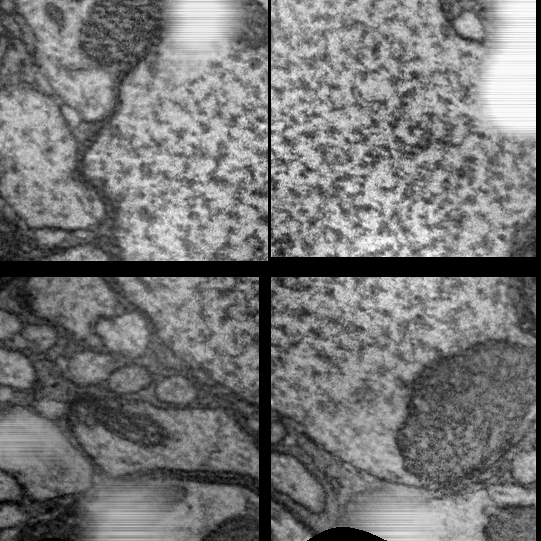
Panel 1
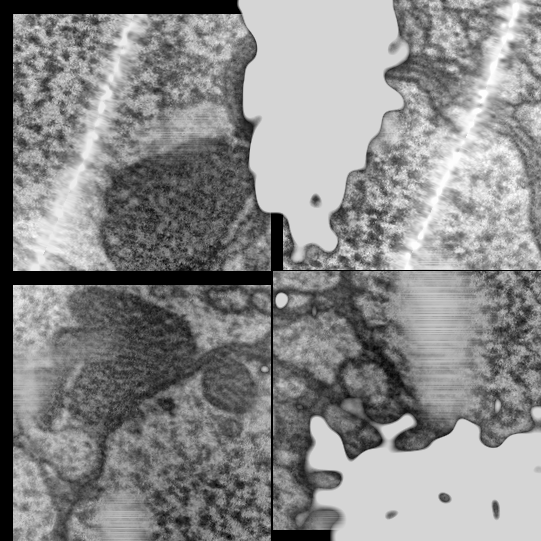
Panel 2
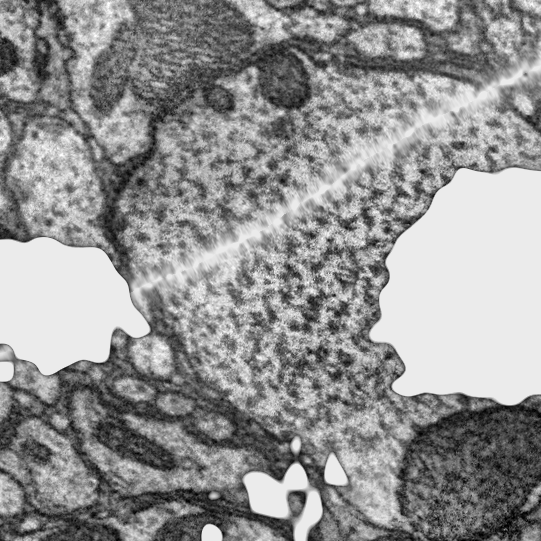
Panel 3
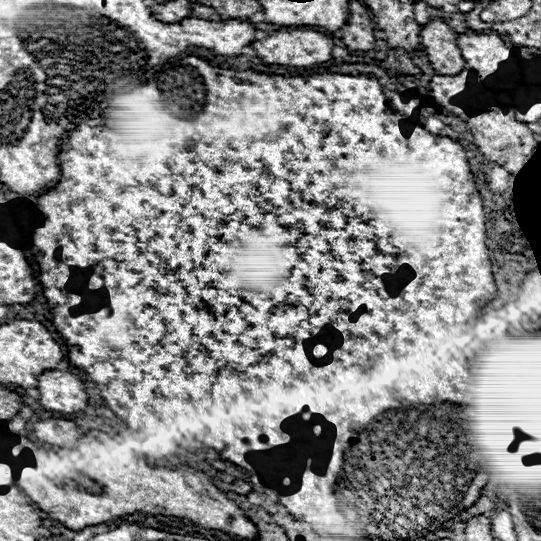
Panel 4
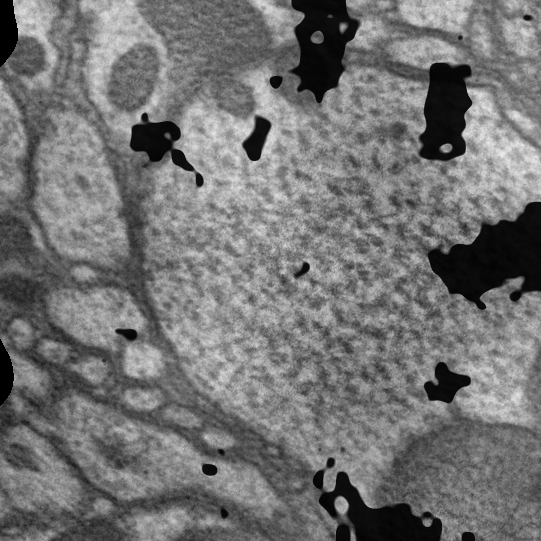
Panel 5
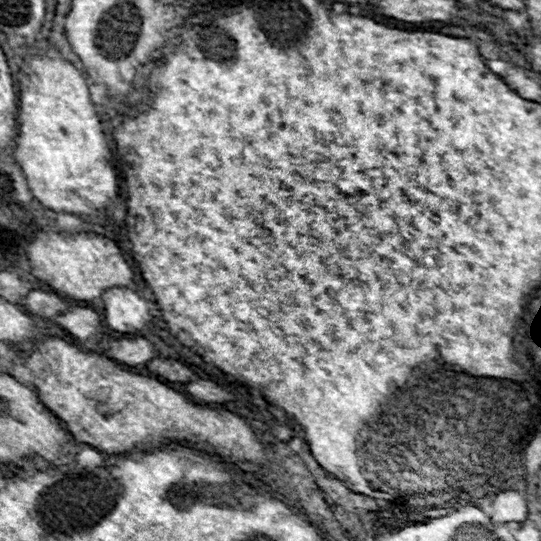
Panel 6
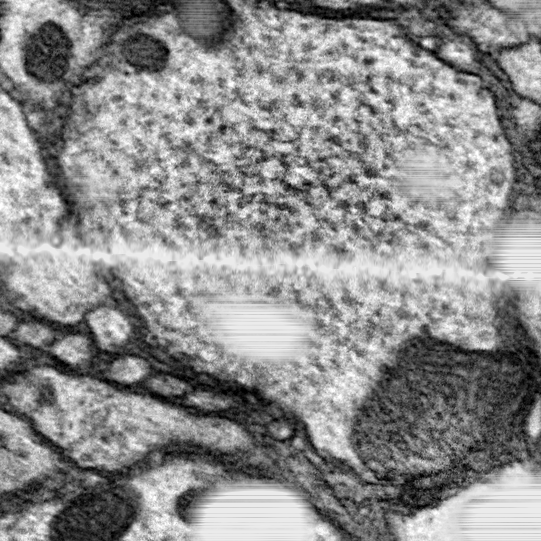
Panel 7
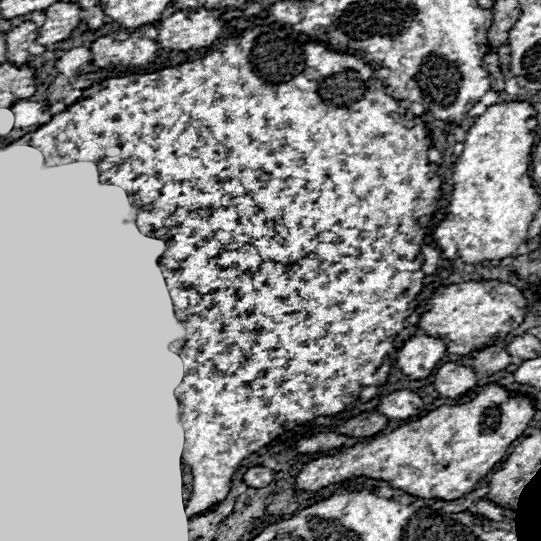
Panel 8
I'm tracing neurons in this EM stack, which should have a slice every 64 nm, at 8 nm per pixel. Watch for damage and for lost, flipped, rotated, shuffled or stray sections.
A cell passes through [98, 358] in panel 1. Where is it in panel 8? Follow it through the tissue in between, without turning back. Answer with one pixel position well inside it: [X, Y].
[395, 406]

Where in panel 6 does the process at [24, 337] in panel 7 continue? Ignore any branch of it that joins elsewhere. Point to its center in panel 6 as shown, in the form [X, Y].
[45, 306]

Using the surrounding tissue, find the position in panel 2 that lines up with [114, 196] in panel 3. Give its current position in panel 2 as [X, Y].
[67, 510]

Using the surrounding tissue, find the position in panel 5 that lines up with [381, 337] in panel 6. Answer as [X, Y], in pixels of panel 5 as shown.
[394, 385]

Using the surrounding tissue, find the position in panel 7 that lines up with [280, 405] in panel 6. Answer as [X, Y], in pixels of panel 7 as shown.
[277, 406]

